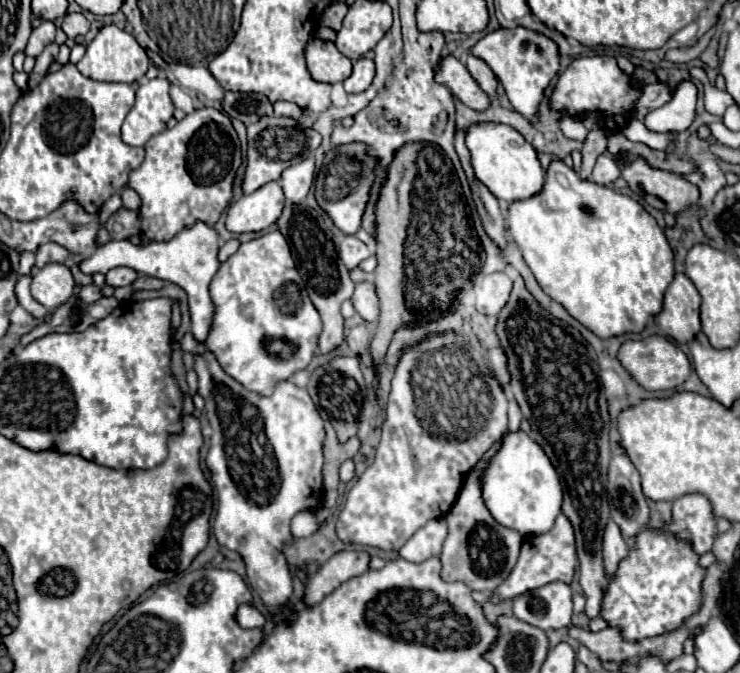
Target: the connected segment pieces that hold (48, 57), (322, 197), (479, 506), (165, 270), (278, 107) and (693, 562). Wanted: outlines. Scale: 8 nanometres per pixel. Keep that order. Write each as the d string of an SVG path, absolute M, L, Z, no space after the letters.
M51 42L49 46L45 46L45 50L35 58L35 68L31 72L31 80L29 80L29 90L35 88L47 74L47 68L55 62L57 58L57 52L59 52L59 44L57 42Z
M345 144L329 150L323 158L321 170L315 178L315 200L343 234L355 234L361 228L361 216L373 182L373 168L375 160L367 156L365 144Z
M499 442L493 444L493 448L479 460L479 464L465 478L461 492L457 496L457 502L445 516L449 524L449 536L439 556L443 566L441 574L447 582L463 582L477 592L493 592L501 582L505 582L505 578L511 574L513 566L517 564L517 556L523 540L523 536L517 534L517 530L507 530L505 526L501 526L489 514L481 498L481 472L487 466L489 458L497 452L497 448L499 448Z
M195 222L193 226L181 230L181 234L177 234L177 238L171 238L169 242L133 244L129 240L109 240L107 244L97 246L89 258L79 262L79 268L85 274L95 274L95 272L107 274L111 268L129 266L145 276L155 276L181 286L187 292L189 312L191 312L191 332L197 342L205 344L205 338L211 330L211 322L215 314L215 306L209 296L209 282L219 268L217 252L219 252L217 230L211 226L205 226L205 222Z
M278 101L273 104L274 115L278 117L290 117L299 120L302 109L297 104L287 101Z
M643 530L605 590L601 616L609 626L619 626L623 638L631 642L677 628L701 604L705 570L697 560L699 556L685 540L675 540L667 530Z

